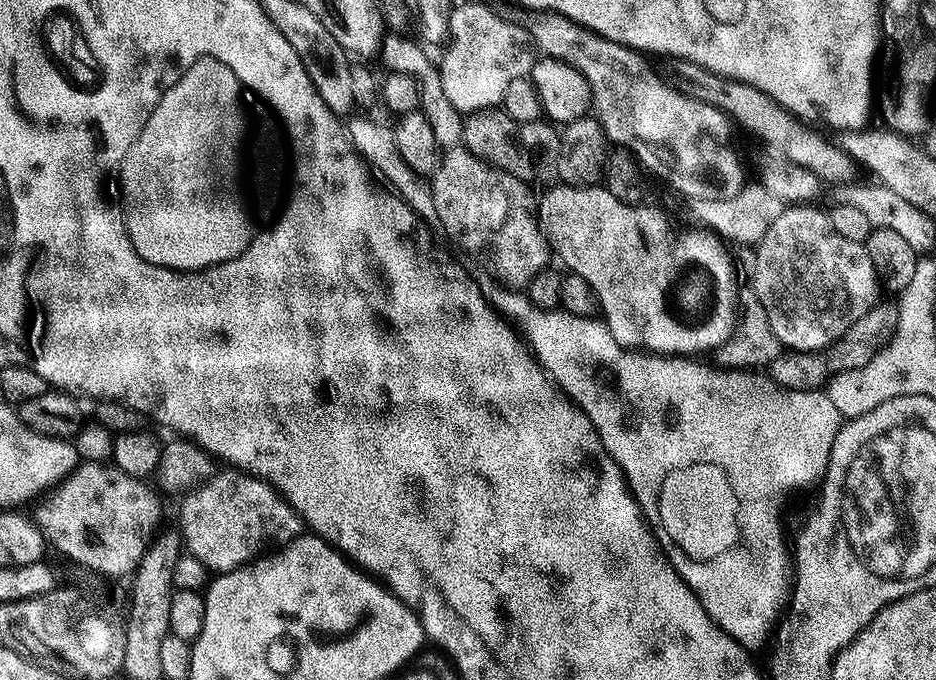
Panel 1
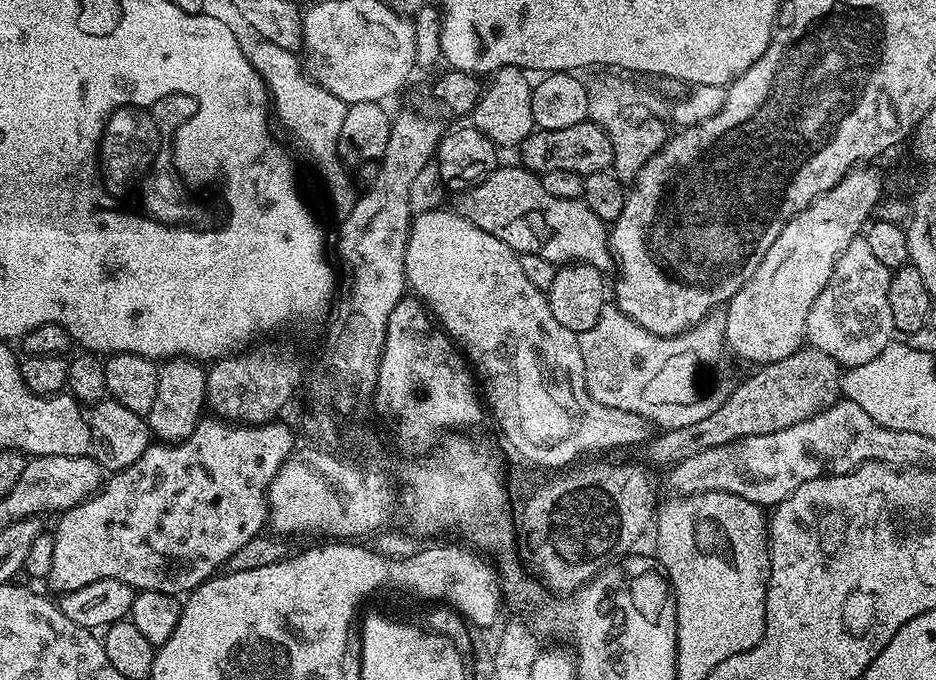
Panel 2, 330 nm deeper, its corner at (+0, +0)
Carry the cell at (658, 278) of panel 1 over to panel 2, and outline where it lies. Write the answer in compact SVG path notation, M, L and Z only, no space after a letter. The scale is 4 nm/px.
M497 166L476 188L467 189L460 200L459 215L478 225L486 234L494 234L518 254L542 254L551 264L577 263L597 270L611 269L614 264L610 228L587 208L583 199L554 198L543 179L523 166Z

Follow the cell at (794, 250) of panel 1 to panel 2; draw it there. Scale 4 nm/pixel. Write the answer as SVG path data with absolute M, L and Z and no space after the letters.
M862 238L842 250L822 294L814 298L806 318L804 335L811 347L834 358L841 369L862 366L870 358L878 358L894 340L894 318L890 314L890 278L892 272L878 262Z

